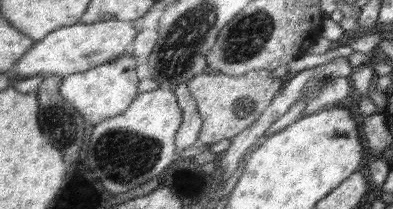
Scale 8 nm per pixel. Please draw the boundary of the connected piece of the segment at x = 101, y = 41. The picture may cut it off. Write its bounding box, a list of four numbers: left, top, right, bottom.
[16,19,137,80]

